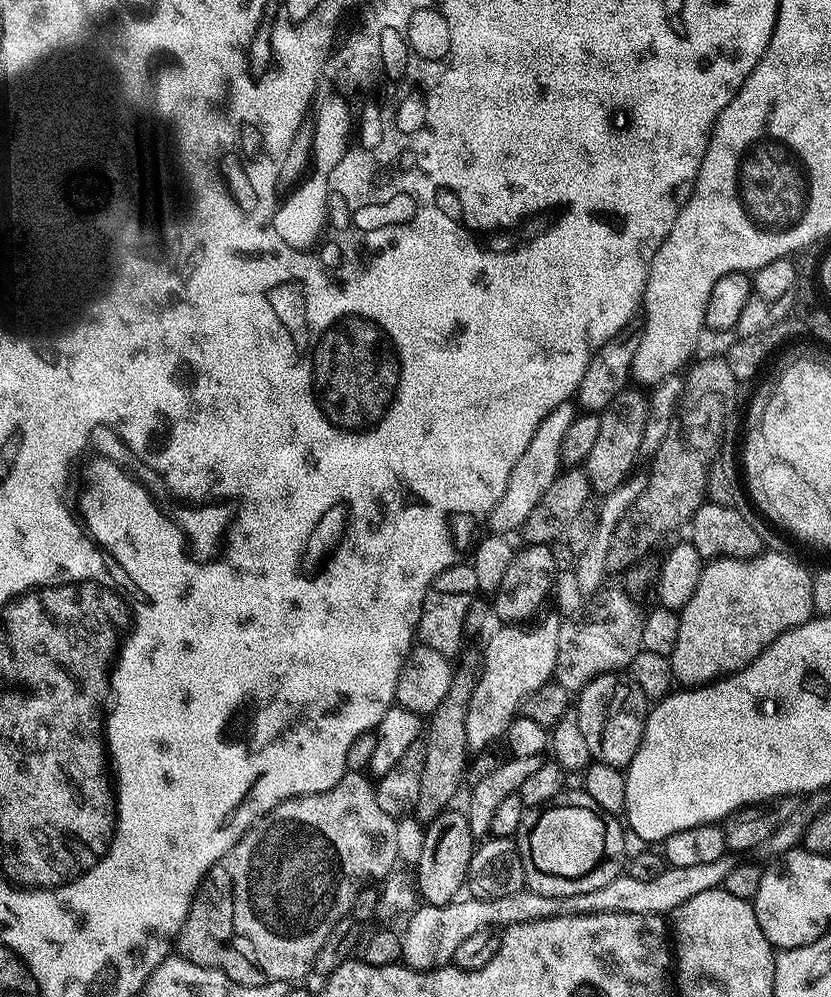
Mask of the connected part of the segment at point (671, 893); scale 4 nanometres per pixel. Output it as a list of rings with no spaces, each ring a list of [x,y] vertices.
[[[725,854],[718,862],[706,862],[703,866],[665,867],[658,878],[650,878],[650,882],[638,882],[638,878],[630,878],[621,874],[606,882],[606,886],[598,886],[598,890],[590,890],[586,894],[573,896],[543,896],[537,892],[522,891],[518,894],[506,894],[506,898],[493,900],[473,900],[457,898],[446,906],[424,904],[407,917],[408,925],[402,928],[404,941],[403,963],[409,968],[431,970],[451,965],[456,958],[458,946],[470,938],[470,934],[478,934],[483,928],[495,929],[496,924],[526,924],[535,920],[550,920],[557,916],[589,916],[594,912],[621,912],[622,914],[650,914],[664,916],[670,914],[682,902],[694,898],[694,894],[702,894],[702,890],[719,888],[723,885],[726,874],[730,874],[734,863],[731,855]]]

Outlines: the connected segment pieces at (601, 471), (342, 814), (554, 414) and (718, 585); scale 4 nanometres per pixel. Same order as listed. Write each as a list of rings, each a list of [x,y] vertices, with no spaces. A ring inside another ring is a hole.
[[[629,386],[618,394],[614,403],[599,413],[601,425],[598,438],[591,447],[586,461],[588,480],[592,483],[592,491],[603,494],[615,488],[633,475],[636,459],[642,456],[642,438],[646,430],[646,418],[648,417],[649,397],[639,392],[641,389]]]
[[[347,771],[339,782],[330,786],[330,790],[322,790],[309,796],[295,796],[278,806],[274,806],[274,810],[270,810],[260,820],[257,820],[244,833],[243,838],[226,854],[222,854],[222,858],[218,858],[218,862],[214,862],[212,869],[204,875],[204,881],[200,883],[200,889],[197,890],[190,910],[186,914],[186,922],[181,926],[179,934],[176,935],[175,951],[183,960],[189,960],[198,966],[214,968],[223,965],[224,956],[220,953],[220,947],[223,946],[228,932],[237,932],[248,943],[248,952],[252,955],[253,962],[265,972],[265,977],[268,980],[303,981],[300,979],[307,972],[313,971],[318,958],[318,950],[322,950],[322,942],[326,942],[330,930],[334,930],[334,926],[341,916],[347,916],[351,913],[354,898],[358,898],[358,890],[362,890],[373,882],[383,881],[384,877],[397,867],[396,855],[400,852],[400,832],[396,829],[396,824],[398,824],[397,817],[386,814],[386,810],[382,810],[382,806],[378,806],[373,781],[364,772]]]
[[[572,402],[559,404],[557,408],[550,410],[550,414],[546,414],[534,438],[530,438],[530,446],[526,446],[522,458],[514,462],[514,470],[510,470],[510,482],[506,482],[506,490],[502,498],[498,498],[498,506],[494,506],[490,517],[490,528],[493,533],[512,534],[515,528],[516,531],[523,529],[530,514],[534,514],[534,506],[542,502],[542,494],[550,490],[550,486],[562,471],[563,439],[577,417],[577,405]]]
[[[765,550],[758,556],[751,556],[749,560],[725,560],[723,558],[713,559],[711,562],[705,563],[704,573],[698,582],[698,590],[694,590],[694,598],[690,598],[690,602],[686,602],[684,608],[679,609],[680,625],[678,626],[678,646],[674,646],[672,655],[672,679],[680,686],[703,686],[711,684],[723,677],[732,675],[733,672],[741,672],[750,662],[754,662],[754,658],[758,658],[758,654],[762,654],[762,650],[766,650],[766,646],[770,646],[770,642],[774,642],[782,634],[786,634],[790,630],[794,630],[798,626],[802,626],[808,620],[813,619],[812,611],[812,572],[804,569],[796,560],[791,560],[784,552],[771,552]]]

